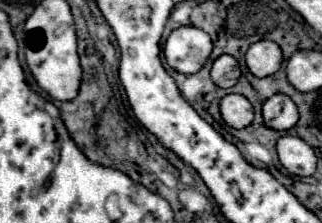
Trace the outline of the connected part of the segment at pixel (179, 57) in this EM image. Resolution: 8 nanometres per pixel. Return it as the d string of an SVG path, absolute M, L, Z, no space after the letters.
M181 26L173 30L165 42L165 60L171 68L183 74L199 72L211 56L211 36L195 26Z

